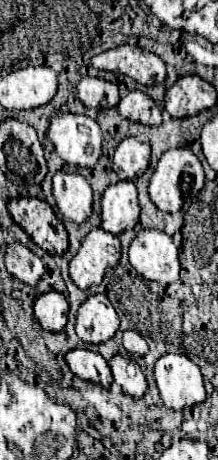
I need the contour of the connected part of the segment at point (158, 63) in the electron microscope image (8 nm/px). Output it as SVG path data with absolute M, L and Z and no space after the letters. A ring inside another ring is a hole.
M121 45L109 49L101 55L95 55L91 63L95 69L127 75L141 85L159 85L167 79L167 69L161 57L135 45Z

